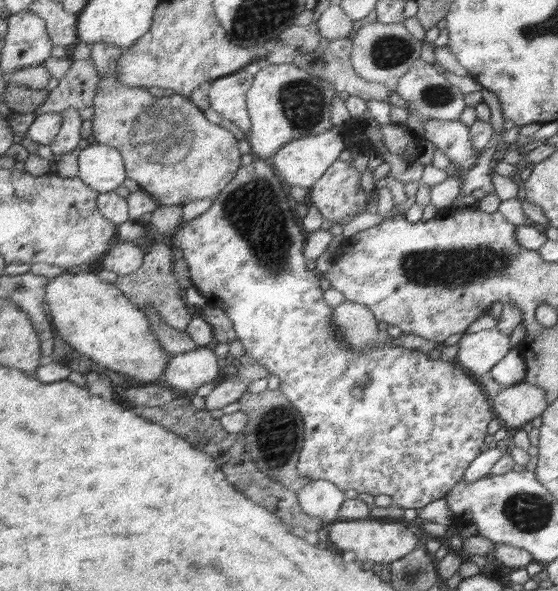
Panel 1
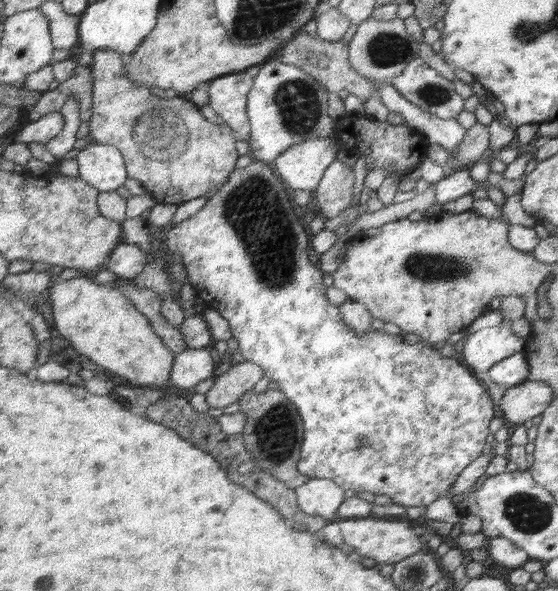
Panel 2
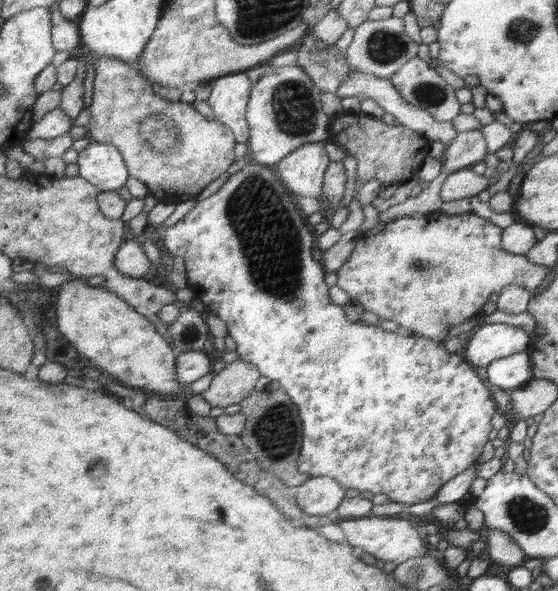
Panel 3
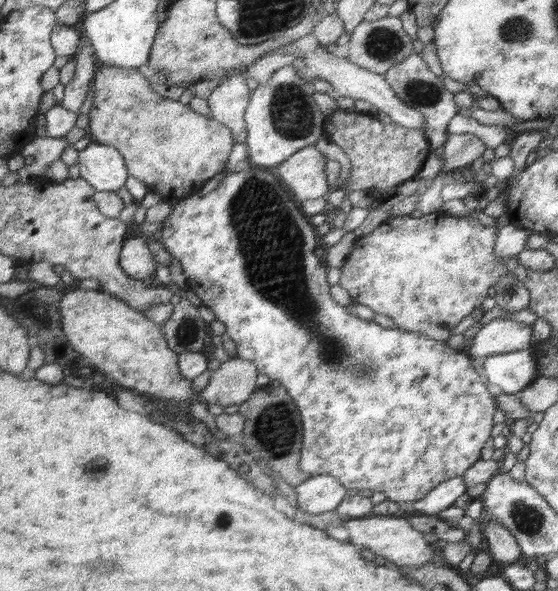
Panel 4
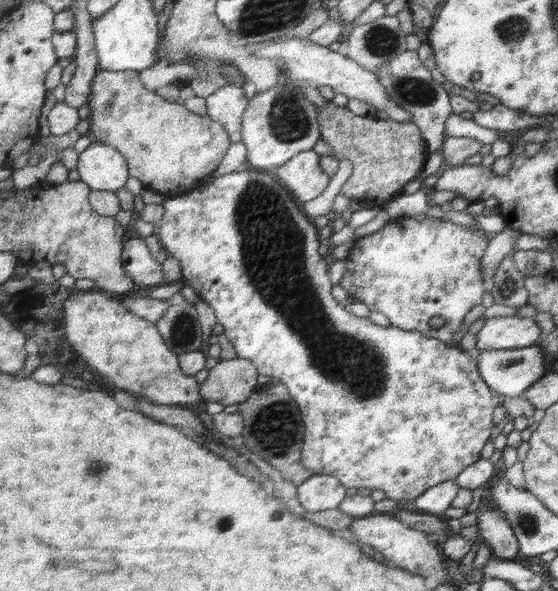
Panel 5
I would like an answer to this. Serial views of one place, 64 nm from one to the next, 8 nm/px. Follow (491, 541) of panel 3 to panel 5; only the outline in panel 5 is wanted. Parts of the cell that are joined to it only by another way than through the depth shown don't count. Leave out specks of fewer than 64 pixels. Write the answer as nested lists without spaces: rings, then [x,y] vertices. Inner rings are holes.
[[[480,503],[476,509],[478,516],[478,538],[492,549],[494,558],[512,559],[519,552],[519,542],[512,530],[512,525],[506,519],[506,513],[496,509],[494,504]]]

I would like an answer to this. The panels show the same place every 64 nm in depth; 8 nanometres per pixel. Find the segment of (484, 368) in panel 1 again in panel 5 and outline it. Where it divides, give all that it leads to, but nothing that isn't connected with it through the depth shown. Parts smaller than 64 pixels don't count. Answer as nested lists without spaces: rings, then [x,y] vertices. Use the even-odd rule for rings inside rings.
[[[517,314],[488,319],[477,333],[478,351],[491,348],[520,348],[536,343],[542,328],[534,317],[522,318]]]

